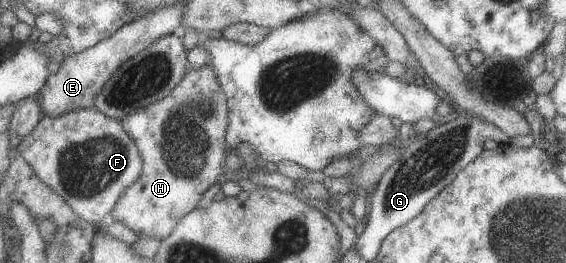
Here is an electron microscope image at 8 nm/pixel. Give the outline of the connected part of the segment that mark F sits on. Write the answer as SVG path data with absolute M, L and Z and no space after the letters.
M98 107L92 108L74 108L70 112L66 112L64 116L43 116L43 119L38 123L38 126L34 129L34 132L26 135L26 138L20 140L20 144L17 146L20 150L20 154L28 160L28 164L34 167L34 170L38 173L38 176L46 183L49 184L78 214L81 218L90 222L90 224L100 228L108 221L112 219L112 211L116 208L120 196L126 192L126 188L130 188L136 180L140 179L142 170L144 169L144 160L142 160L142 155L136 140L133 136L130 136L129 132L126 132L124 126L122 126L122 121L120 119L110 118L105 112L102 112Z

